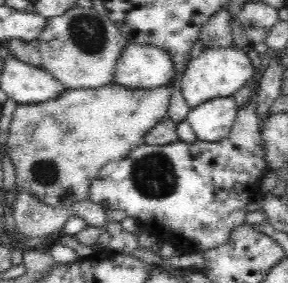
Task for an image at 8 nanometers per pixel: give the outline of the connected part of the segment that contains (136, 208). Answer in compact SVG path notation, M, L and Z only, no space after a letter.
M258 88L249 101L240 106L228 135L216 143L196 138L192 143L174 141L168 145L146 145L142 142L128 157L110 161L89 187L89 200L114 211L124 211L134 217L157 243L170 243L178 253L200 253L225 244L234 229L245 224L248 203L260 195L259 182L266 174L263 159L262 128L257 117Z

